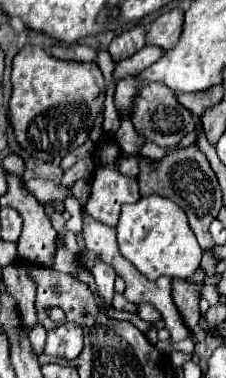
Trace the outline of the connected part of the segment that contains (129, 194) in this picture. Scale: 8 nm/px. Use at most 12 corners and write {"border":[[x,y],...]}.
{"border":[[96,149],[86,211],[112,227],[120,207],[140,199],[136,179],[114,169],[120,149]]}

